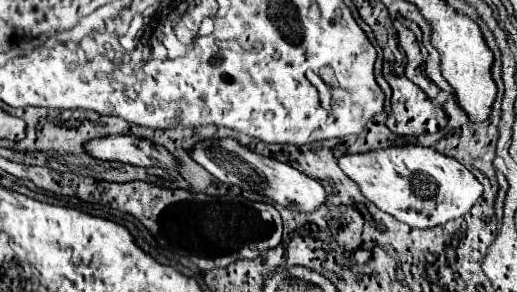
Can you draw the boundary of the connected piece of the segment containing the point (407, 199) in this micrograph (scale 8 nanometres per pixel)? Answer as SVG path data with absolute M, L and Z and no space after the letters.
M389 147L371 153L343 155L337 163L371 203L415 229L429 229L459 219L467 215L483 195L483 185L469 169L465 169L457 159L445 157L431 147Z

